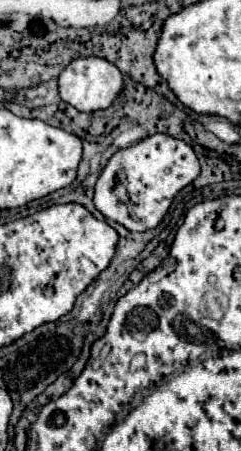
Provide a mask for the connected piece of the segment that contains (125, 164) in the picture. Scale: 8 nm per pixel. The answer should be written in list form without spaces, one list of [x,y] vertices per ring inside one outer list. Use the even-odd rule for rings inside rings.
[[[165,133],[145,137],[133,147],[117,151],[95,185],[95,207],[107,217],[121,223],[129,231],[155,229],[167,215],[175,195],[193,183],[201,173],[195,151],[181,139]],[[119,171],[125,171],[125,183],[119,181]]]

